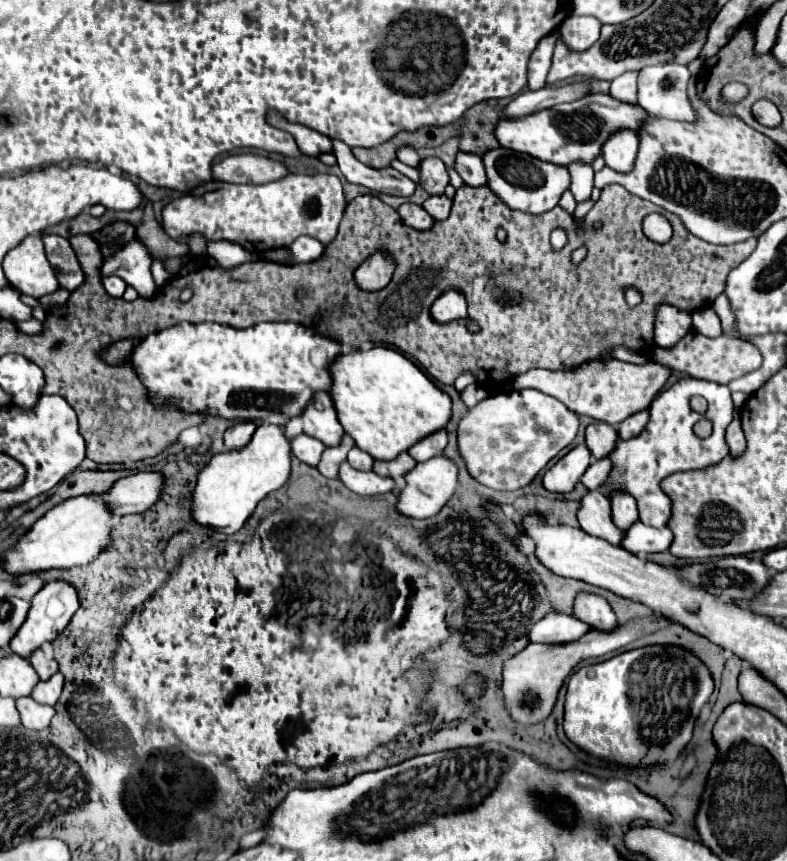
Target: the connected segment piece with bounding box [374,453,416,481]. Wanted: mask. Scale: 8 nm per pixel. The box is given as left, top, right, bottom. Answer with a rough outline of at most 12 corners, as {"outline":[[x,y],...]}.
{"outline":[[408,453],[394,461],[376,461],[378,475],[400,481],[416,461]]}

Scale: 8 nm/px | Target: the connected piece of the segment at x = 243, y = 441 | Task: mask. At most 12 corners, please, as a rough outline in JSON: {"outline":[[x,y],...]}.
{"outline":[[252,421],[224,433],[226,449],[244,449],[254,435]]}

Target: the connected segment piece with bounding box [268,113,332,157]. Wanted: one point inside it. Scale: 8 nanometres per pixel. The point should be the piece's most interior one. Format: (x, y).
(310, 142)

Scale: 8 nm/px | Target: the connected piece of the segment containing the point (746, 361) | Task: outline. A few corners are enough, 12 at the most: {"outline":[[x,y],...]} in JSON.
{"outline":[[690,331],[652,359],[724,385],[762,365],[756,345]]}

